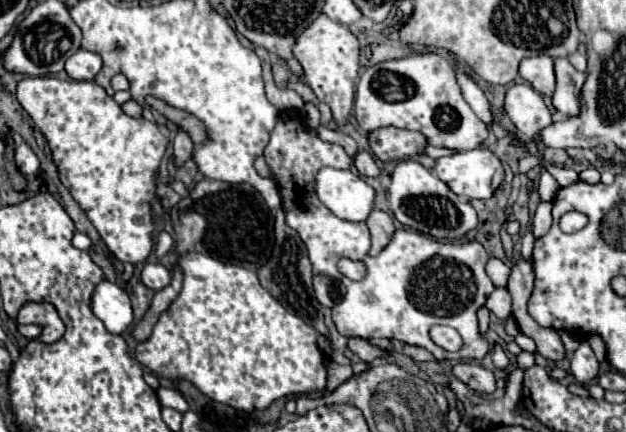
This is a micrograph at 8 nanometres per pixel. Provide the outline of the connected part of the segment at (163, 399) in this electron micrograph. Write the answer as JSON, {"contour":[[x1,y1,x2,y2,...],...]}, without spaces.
{"contour":[[161,386,161,388,157,390,157,396,159,396,161,406,179,408,179,412,189,410,189,404,187,404,187,402,185,402,185,398,181,396,181,392,177,392,177,390,173,390,173,388,165,388,165,386]]}

